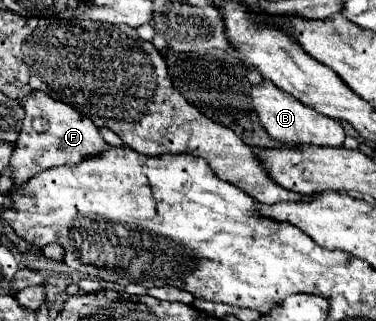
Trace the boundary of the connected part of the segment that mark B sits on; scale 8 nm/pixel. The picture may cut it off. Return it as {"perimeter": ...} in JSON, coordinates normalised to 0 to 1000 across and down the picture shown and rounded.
{"perimeter":[[[699,249],[694,268],[673,268],[668,299],[673,299],[678,349],[684,349],[699,399],[710,405],[710,417],[726,436],[742,436],[747,449],[763,449],[779,461],[790,461],[790,455],[912,455],[918,405],[912,405],[907,380],[854,361],[816,324],[795,318],[774,293],[726,268],[715,249]]]}

